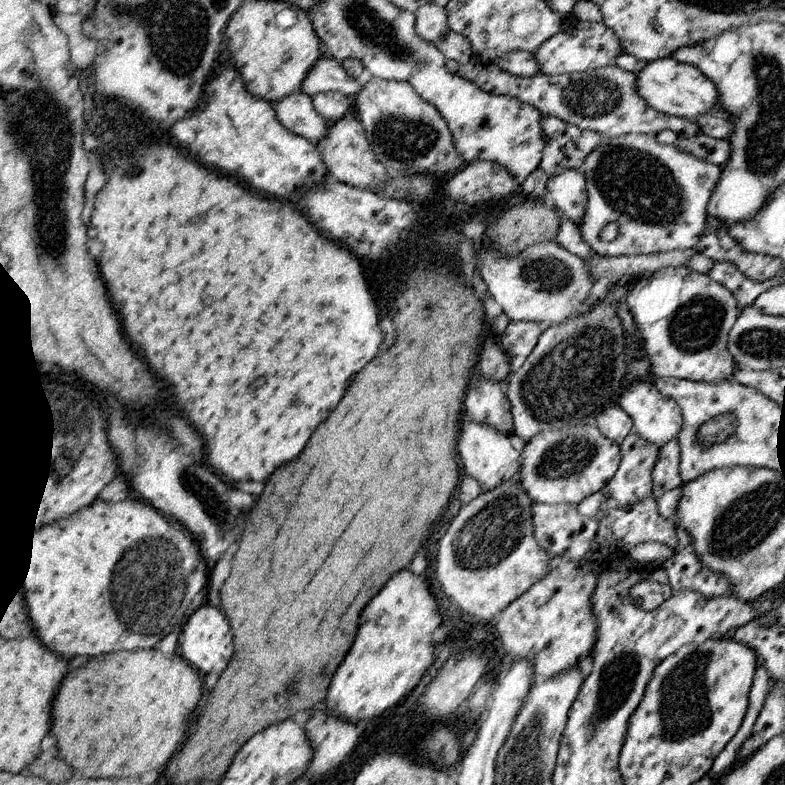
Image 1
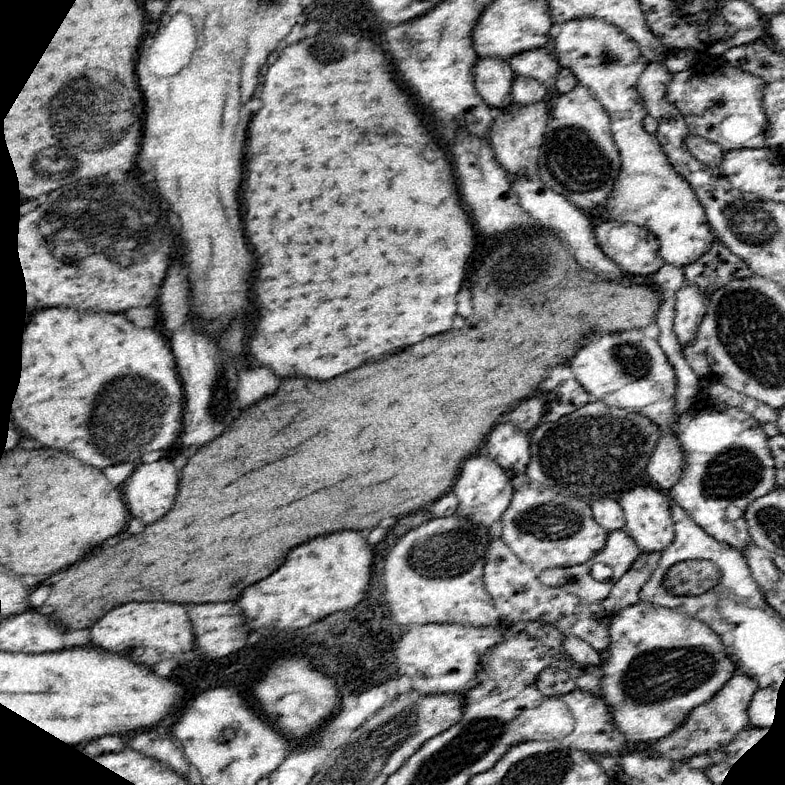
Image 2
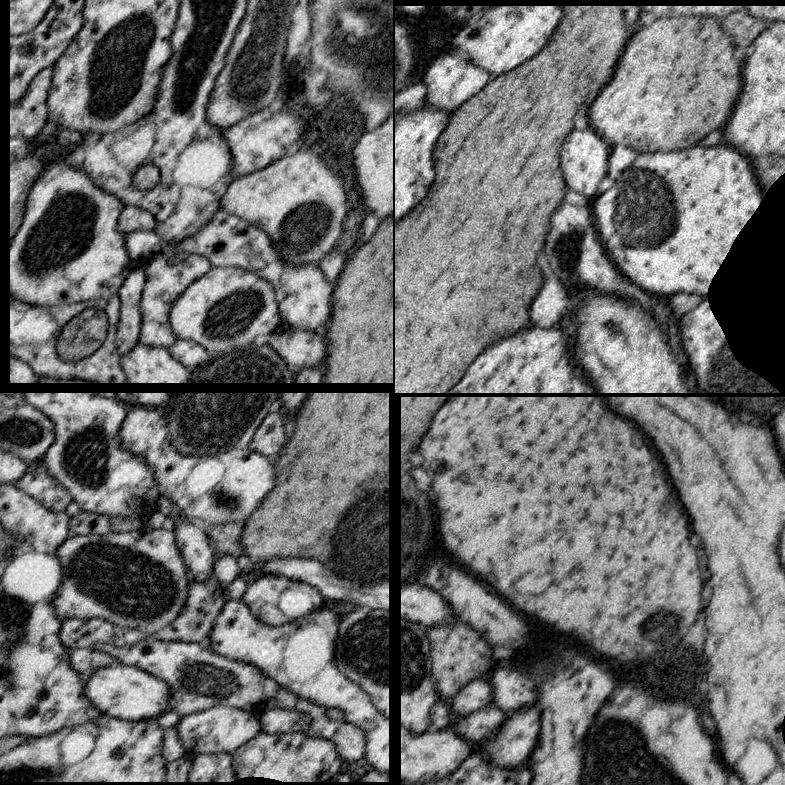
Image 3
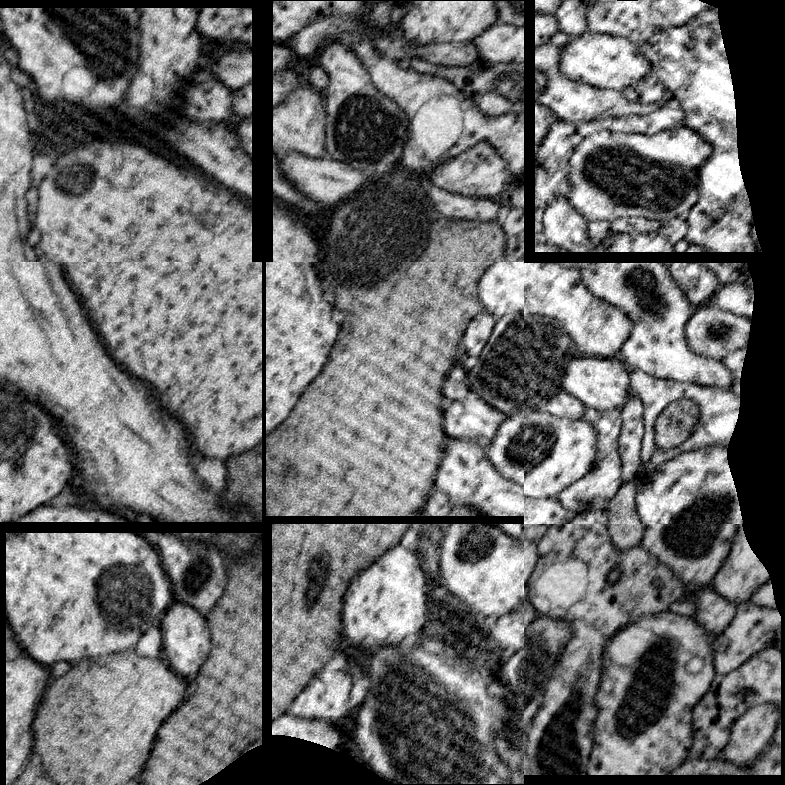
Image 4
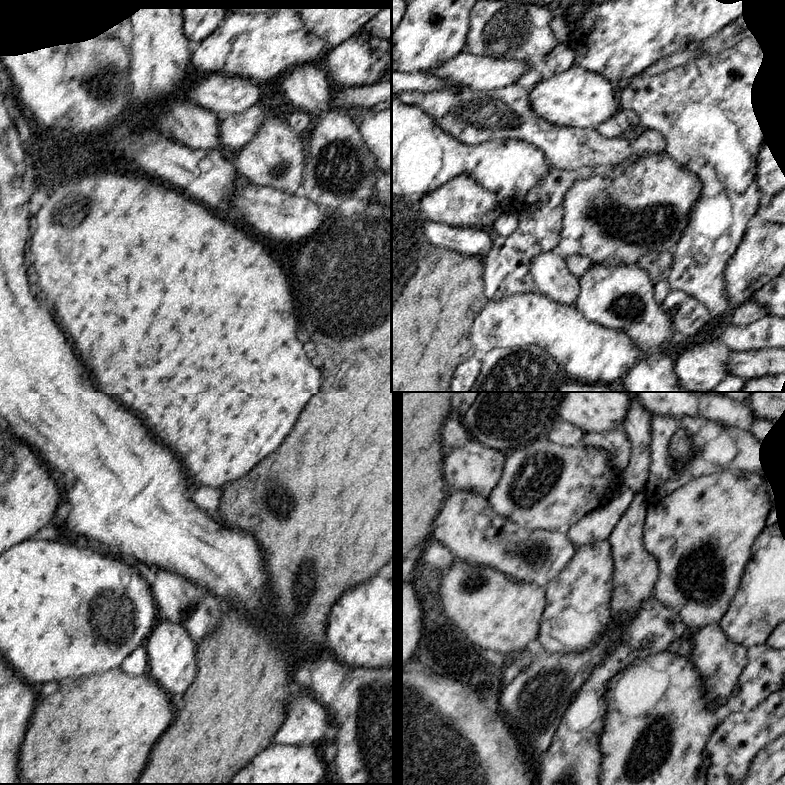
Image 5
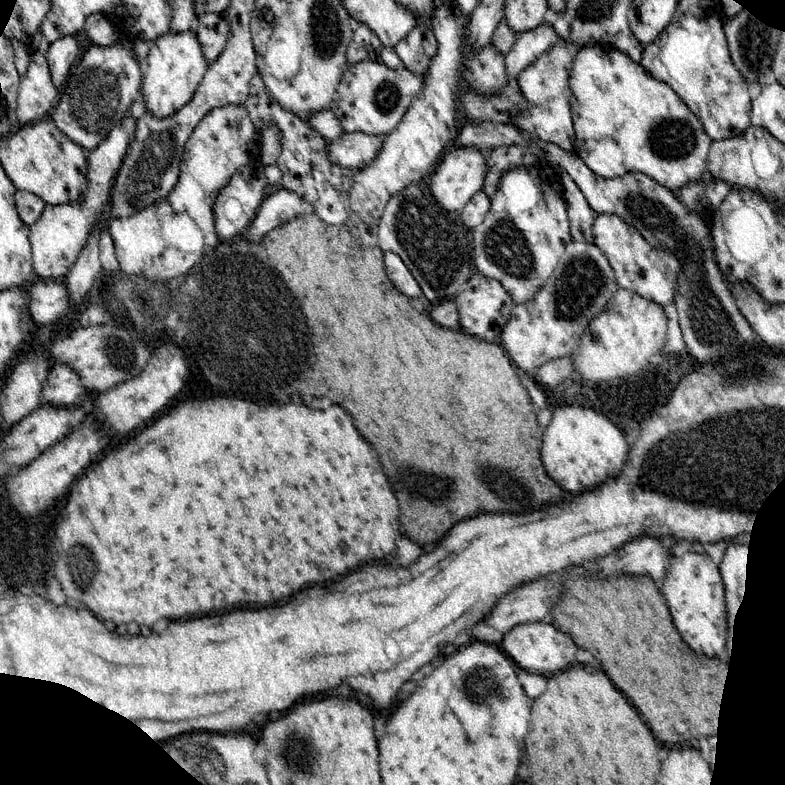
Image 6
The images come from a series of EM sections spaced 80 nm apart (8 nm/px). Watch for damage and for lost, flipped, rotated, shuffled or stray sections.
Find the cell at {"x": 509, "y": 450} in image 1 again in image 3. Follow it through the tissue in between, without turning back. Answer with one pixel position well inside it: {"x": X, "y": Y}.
{"x": 302, "y": 293}

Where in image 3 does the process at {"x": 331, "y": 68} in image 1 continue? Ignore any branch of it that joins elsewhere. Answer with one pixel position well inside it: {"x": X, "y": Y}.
{"x": 478, "y": 726}

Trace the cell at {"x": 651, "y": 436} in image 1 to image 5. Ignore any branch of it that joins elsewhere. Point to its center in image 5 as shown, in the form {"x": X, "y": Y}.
{"x": 593, "y": 408}

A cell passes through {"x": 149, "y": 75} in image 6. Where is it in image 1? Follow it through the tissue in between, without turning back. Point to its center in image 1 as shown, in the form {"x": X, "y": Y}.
{"x": 682, "y": 90}

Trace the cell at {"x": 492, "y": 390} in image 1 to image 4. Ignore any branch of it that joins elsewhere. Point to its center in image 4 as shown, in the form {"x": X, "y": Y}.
{"x": 474, "y": 419}

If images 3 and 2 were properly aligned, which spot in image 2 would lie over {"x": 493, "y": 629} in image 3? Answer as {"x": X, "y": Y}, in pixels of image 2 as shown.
{"x": 473, "y": 130}

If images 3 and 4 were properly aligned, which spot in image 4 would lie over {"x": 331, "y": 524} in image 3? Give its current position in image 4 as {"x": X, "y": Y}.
{"x": 421, "y": 252}

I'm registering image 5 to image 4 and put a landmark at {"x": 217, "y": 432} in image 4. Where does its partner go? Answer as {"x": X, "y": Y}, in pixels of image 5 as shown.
{"x": 210, "y": 465}

